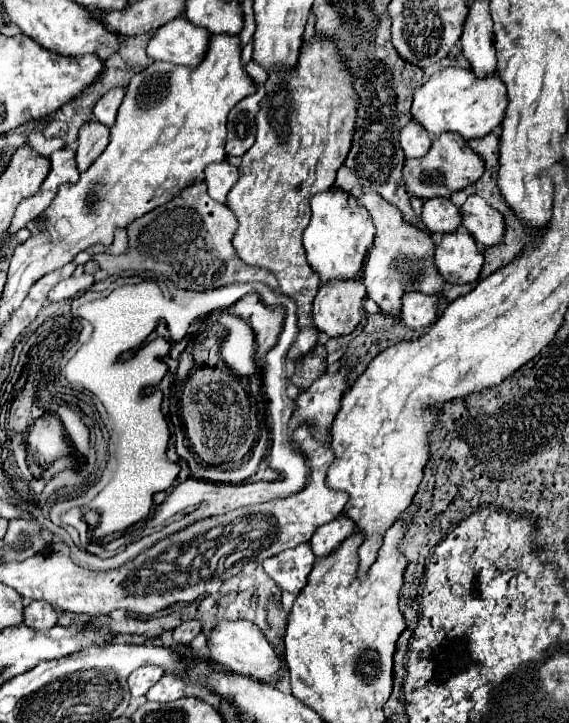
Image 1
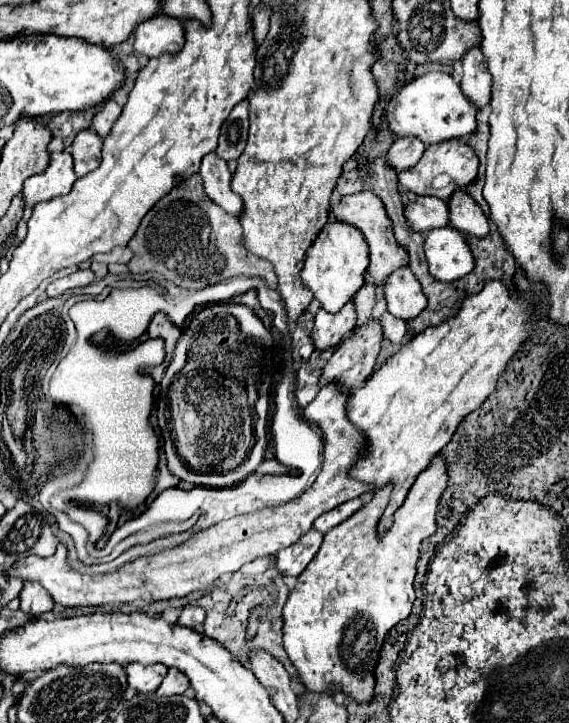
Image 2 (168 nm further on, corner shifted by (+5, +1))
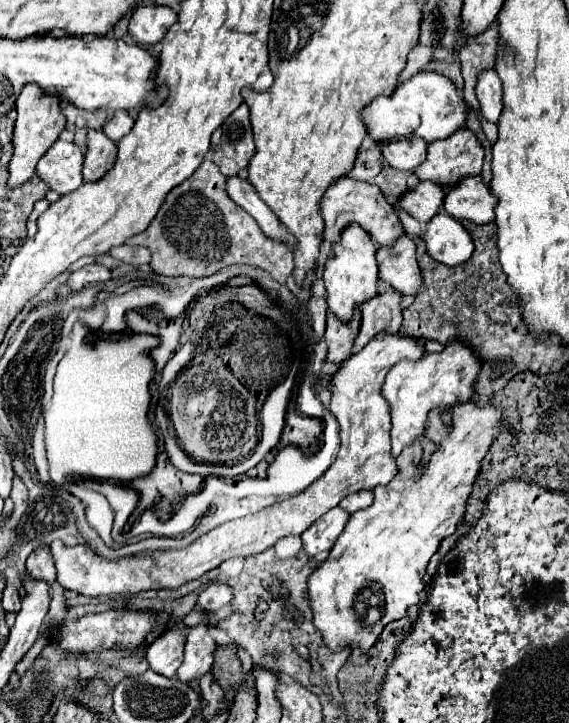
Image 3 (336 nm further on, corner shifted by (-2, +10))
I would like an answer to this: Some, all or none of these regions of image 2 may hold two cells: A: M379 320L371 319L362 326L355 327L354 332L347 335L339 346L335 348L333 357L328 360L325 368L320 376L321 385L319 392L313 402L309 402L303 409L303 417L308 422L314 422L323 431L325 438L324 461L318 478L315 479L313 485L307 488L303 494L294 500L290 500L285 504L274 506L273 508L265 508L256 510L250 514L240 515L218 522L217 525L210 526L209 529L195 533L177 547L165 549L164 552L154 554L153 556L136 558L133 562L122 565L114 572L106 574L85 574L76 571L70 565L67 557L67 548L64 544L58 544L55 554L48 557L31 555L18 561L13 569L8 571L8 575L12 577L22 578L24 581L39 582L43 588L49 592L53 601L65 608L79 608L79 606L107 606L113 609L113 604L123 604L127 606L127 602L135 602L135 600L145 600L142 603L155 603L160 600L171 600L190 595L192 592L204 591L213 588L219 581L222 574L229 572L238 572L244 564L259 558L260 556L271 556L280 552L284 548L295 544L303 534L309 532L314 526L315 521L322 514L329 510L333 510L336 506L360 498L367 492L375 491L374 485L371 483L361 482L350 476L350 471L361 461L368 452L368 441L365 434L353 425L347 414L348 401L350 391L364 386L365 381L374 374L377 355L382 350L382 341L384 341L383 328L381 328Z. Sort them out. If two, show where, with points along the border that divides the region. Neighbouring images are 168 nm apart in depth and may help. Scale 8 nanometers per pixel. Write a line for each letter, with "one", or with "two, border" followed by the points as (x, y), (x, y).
A: two, border (321, 384), (336, 379), (349, 391)

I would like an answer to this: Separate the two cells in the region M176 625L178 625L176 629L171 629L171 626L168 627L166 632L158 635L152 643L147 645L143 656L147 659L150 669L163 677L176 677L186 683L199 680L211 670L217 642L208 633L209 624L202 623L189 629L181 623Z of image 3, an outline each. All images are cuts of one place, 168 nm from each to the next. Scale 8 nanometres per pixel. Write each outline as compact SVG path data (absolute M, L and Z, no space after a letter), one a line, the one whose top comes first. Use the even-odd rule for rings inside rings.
M181 623L176 625L176 629L170 626L166 632L158 635L143 652L150 669L163 677L176 677L183 661L188 628Z
M198 624L187 630L187 639L184 648L184 657L182 664L178 668L175 676L178 680L189 683L199 680L203 675L210 672L213 663L214 648L217 642L208 633L209 624Z

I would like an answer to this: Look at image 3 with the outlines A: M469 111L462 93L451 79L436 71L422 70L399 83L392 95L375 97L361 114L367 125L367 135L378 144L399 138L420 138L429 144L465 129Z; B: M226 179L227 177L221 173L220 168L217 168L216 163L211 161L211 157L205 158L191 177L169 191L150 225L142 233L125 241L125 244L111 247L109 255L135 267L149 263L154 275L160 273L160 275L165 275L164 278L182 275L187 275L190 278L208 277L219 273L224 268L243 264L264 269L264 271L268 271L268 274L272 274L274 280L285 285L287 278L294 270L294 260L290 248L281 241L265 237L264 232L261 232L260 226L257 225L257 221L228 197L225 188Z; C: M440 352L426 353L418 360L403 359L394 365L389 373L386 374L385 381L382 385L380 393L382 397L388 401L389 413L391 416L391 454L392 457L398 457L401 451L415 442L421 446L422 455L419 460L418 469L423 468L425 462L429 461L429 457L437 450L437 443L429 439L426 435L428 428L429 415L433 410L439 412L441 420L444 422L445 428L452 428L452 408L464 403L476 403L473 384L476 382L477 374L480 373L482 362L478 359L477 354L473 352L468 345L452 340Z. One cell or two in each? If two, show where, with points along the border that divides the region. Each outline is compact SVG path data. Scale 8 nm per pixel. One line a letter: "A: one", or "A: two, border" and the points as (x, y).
A: one
B: two, border (125, 244), (145, 247), (150, 252), (149, 262)
C: one

